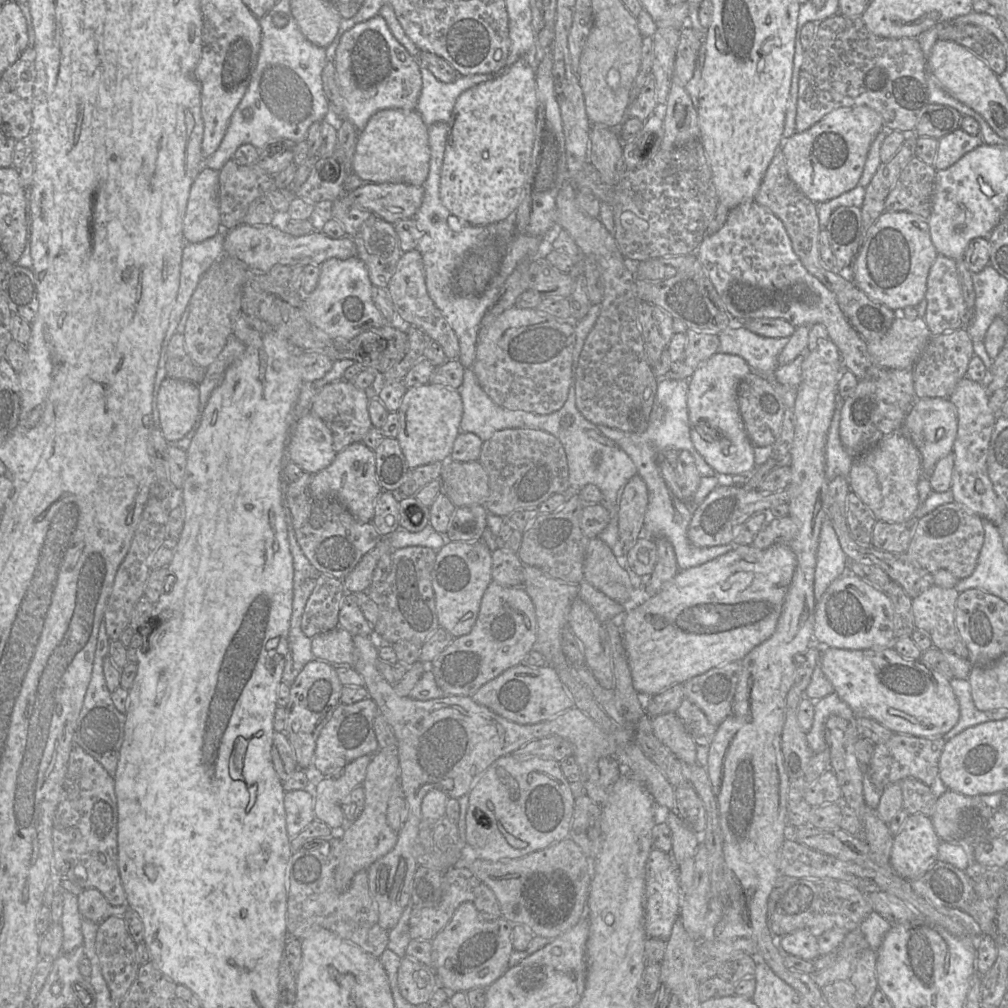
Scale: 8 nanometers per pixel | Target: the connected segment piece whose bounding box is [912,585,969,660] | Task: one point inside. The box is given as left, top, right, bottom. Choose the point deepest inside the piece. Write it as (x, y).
(933, 610)

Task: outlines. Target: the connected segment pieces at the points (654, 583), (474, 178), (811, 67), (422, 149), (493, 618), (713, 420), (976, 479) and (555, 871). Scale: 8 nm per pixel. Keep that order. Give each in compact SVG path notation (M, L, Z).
M665 538L653 540L657 546L657 562L645 587L647 598L655 596L679 572L672 544Z
M526 56L520 57L503 76L477 84L460 94L454 105L450 119L447 122L448 132L446 137L446 146L444 151L443 163L440 174L440 200L449 213L459 219L474 226L494 224L505 219L512 219L518 209L523 190L528 178L532 151L535 139L535 129L537 121L537 93L535 70L533 63L530 63Z
M837 14L829 17L817 24L812 43L804 50L798 84L796 132L806 131L836 109L867 106L882 117L883 127L911 133L930 104L927 73L926 58L916 38L879 37L867 29L861 16Z
M384 109L374 113L365 128L358 133L352 162L352 172L363 181L373 184L406 183L422 186L428 176L429 163L428 127L417 110Z
M492 580L481 600L480 610L476 619L476 622L469 634L454 638L451 644L441 653L439 654L431 664L427 665L428 669L434 674L436 683L445 693L445 695L457 695L457 696L472 696L480 687L494 679L505 670L517 666L523 663L524 659L527 657L530 651L535 648L535 643L537 641L537 619L534 604L525 591L523 587L510 587L500 585Z
M717 352L701 364L688 380L687 407L690 436L695 449L715 470L717 475L751 474L755 469L754 445L751 443L740 415L737 390L740 382L752 372L739 355Z
M963 377L949 396L955 405L958 430L953 446L954 469L951 492L954 502L998 526L1007 515L1004 502L995 493L988 475L987 457L997 416L989 406L988 391L983 383Z
M570 838L519 858L490 861L477 857L469 869L493 891L502 917L524 925L533 935L554 939L587 918L592 865Z

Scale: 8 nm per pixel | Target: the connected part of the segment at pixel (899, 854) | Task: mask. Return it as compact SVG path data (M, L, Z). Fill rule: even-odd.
M909 815L900 832L893 837L891 868L906 880L920 878L938 861L940 842L930 817Z

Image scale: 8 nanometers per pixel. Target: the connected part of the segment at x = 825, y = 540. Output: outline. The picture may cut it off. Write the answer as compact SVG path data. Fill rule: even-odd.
M826 518L821 526L814 574L814 599L819 601L828 586L847 573L849 559L843 552L831 522Z

